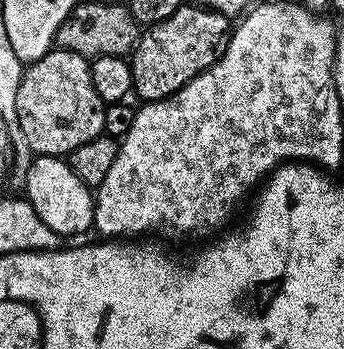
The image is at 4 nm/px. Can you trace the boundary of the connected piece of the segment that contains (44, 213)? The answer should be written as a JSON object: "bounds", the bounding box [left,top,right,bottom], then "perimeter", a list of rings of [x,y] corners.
{"bounds":[24,156,95,236],"perimeter":[[[35,156],[24,179],[25,198],[34,207],[38,217],[58,236],[78,235],[93,228],[95,198],[91,188],[57,157]]]}

